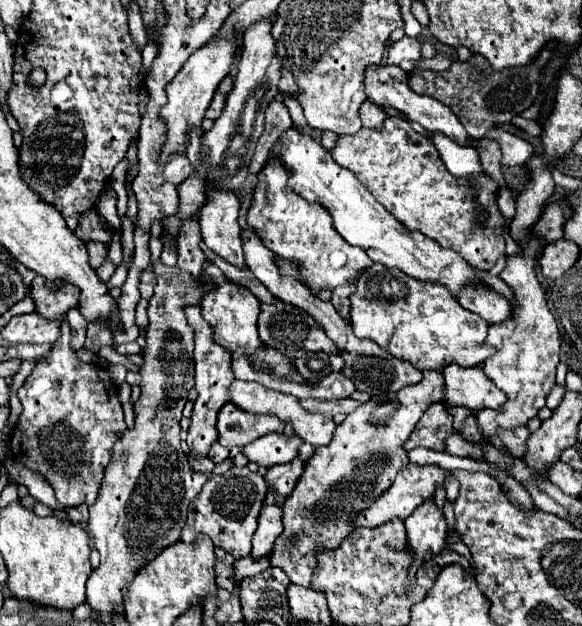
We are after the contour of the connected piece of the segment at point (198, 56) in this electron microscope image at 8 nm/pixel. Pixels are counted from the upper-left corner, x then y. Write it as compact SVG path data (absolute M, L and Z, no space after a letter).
M212 38L208 44L204 44L200 50L196 50L186 60L186 64L180 68L180 72L172 78L172 82L166 84L168 102L160 108L160 118L166 124L166 142L162 146L158 164L166 164L166 160L170 160L170 154L178 154L178 152L186 150L186 144L190 138L188 130L202 126L204 112L208 110L218 84L222 82L224 76L228 76L236 50L238 50L238 44L234 40Z

